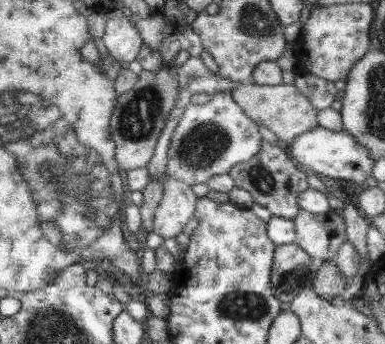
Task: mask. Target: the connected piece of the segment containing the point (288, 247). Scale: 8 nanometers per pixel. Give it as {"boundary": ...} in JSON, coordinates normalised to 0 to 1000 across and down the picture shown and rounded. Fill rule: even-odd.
{"boundary":[[[764,703],[712,718],[701,843],[730,878],[751,878],[779,843],[805,837],[831,765]]]}

